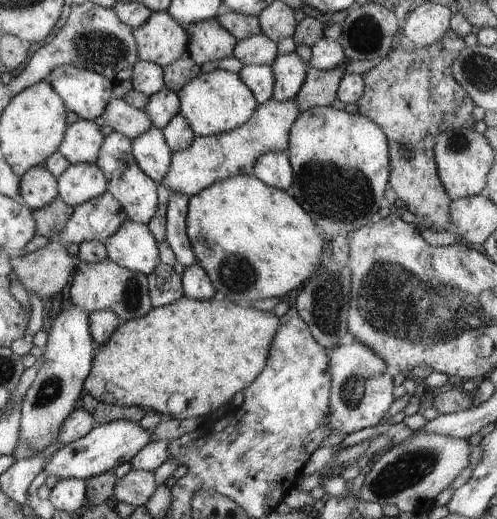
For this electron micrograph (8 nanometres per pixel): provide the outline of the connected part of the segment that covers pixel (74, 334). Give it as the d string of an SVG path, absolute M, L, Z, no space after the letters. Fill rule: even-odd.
M73 303L71 306L68 304L64 311L56 309L48 325L47 347L43 350L42 366L20 405L18 444L28 445L38 454L51 451L62 423L79 407L82 396L80 392L84 390L83 382L92 370L95 347L106 344L120 323L118 315L110 310L88 314Z

